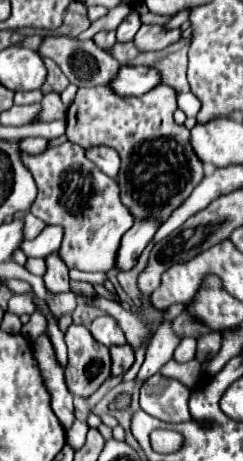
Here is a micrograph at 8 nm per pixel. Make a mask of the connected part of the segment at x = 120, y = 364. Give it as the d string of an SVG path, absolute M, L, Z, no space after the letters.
M111 346L111 376L121 376L133 366L133 348L125 346Z

